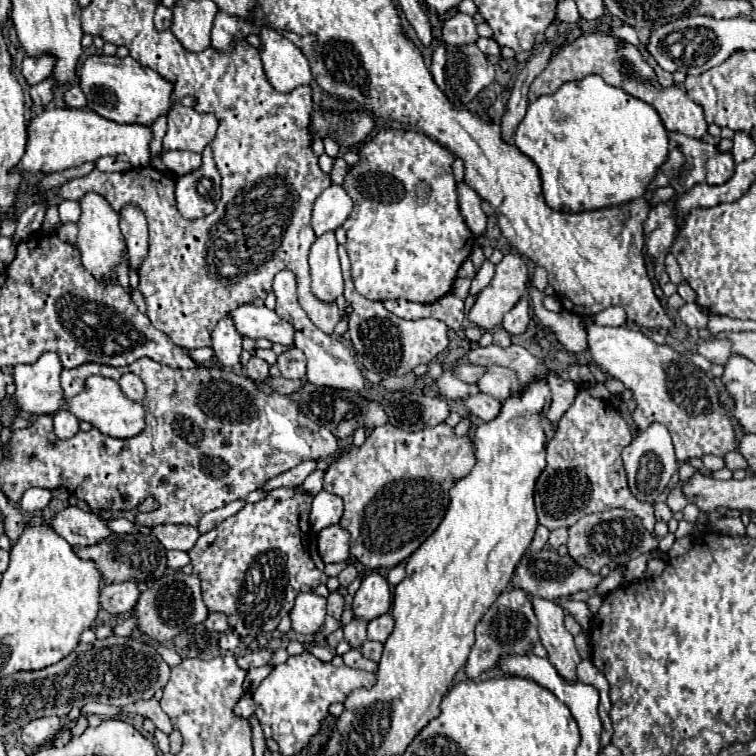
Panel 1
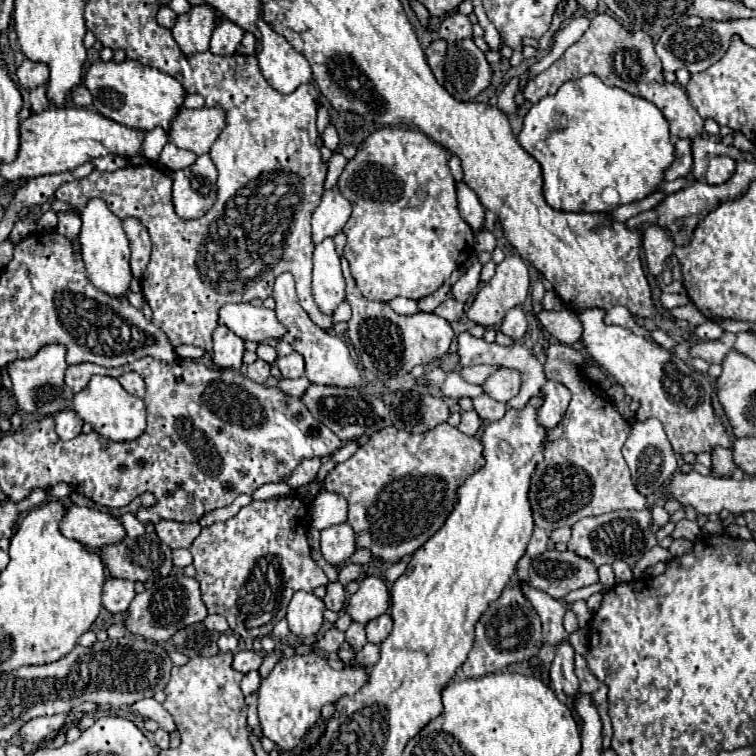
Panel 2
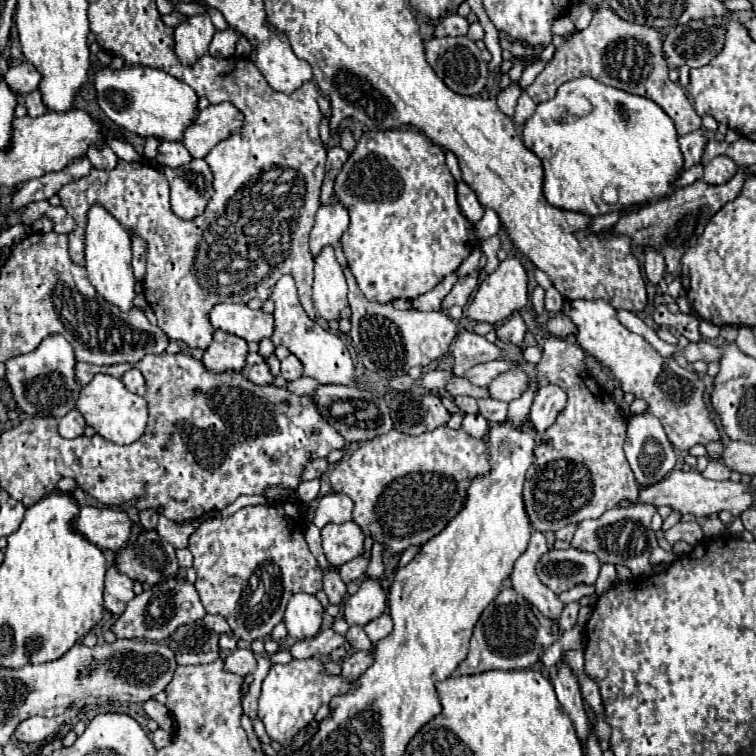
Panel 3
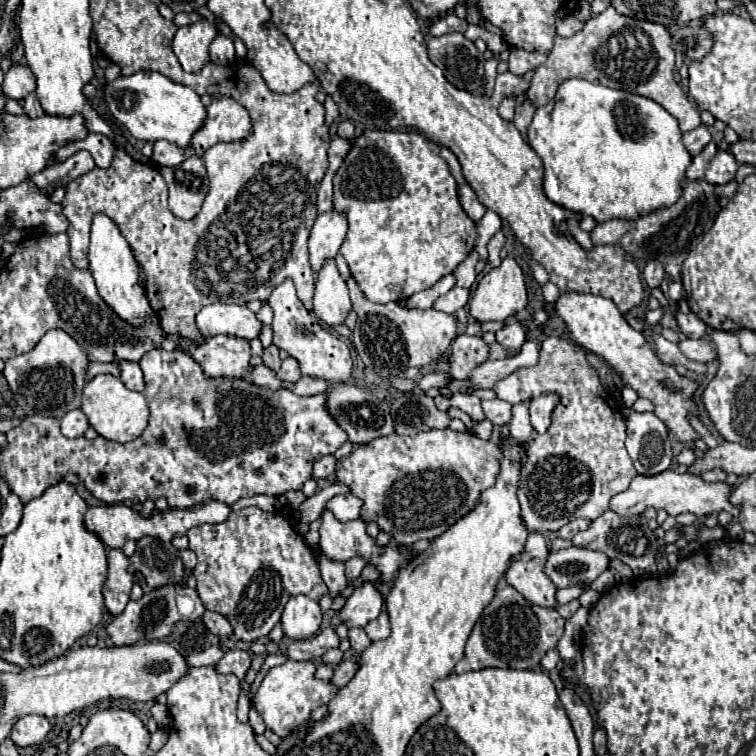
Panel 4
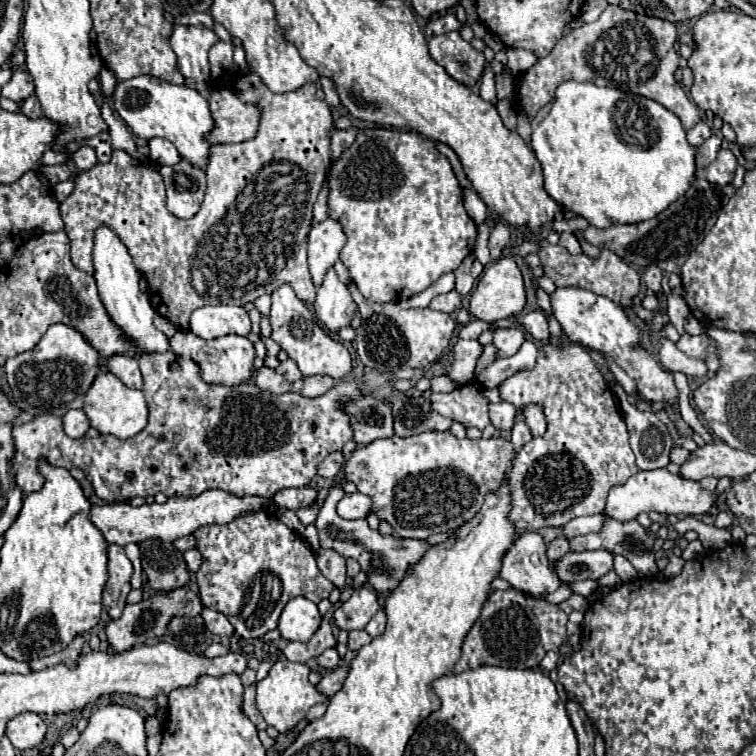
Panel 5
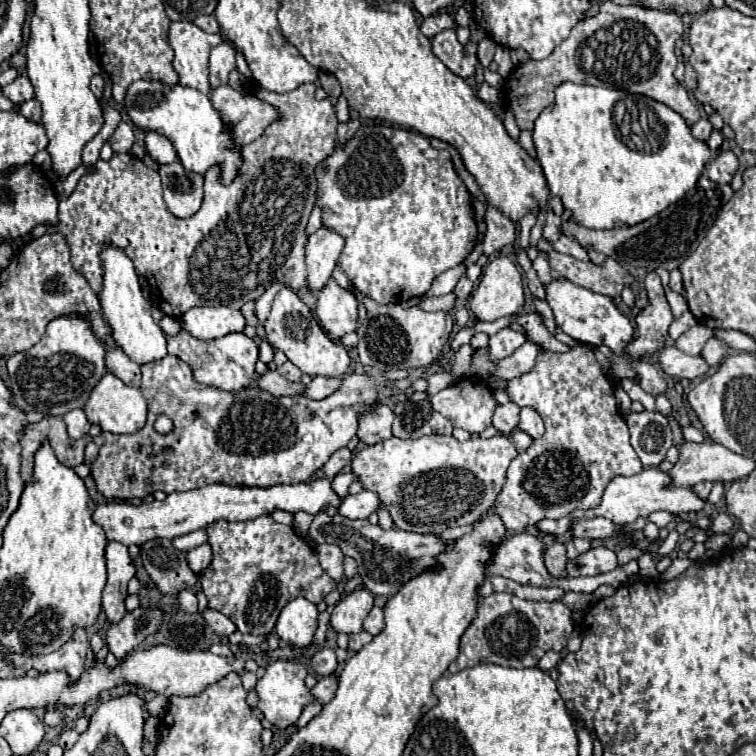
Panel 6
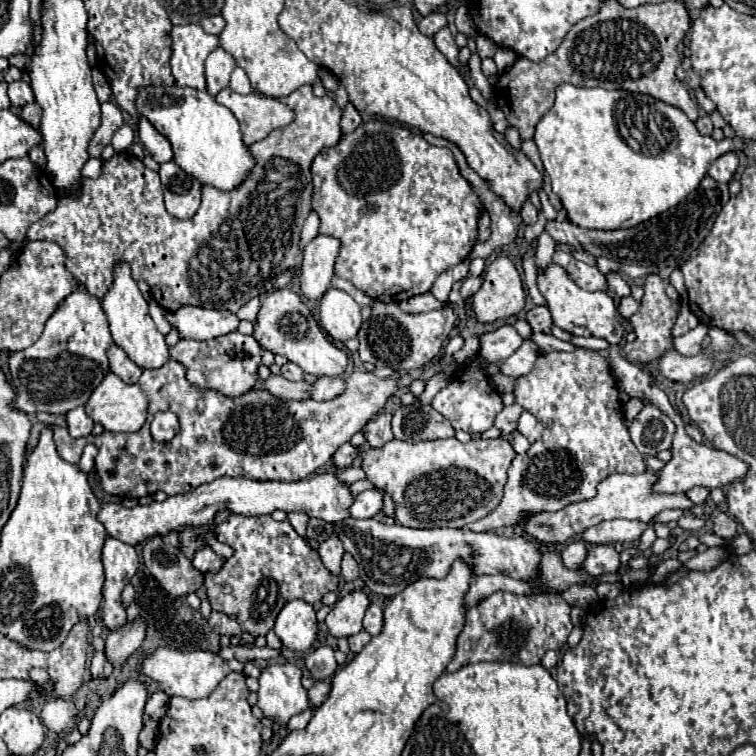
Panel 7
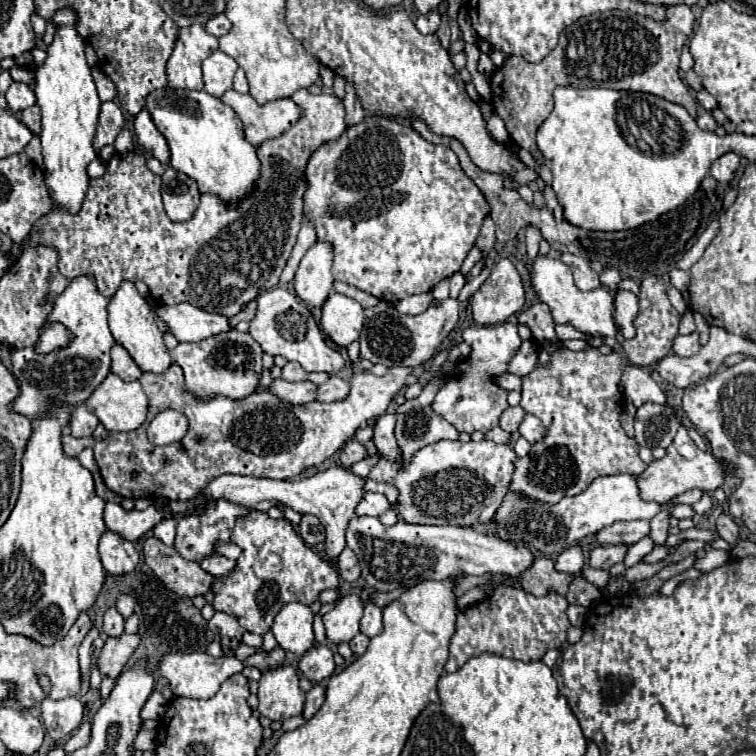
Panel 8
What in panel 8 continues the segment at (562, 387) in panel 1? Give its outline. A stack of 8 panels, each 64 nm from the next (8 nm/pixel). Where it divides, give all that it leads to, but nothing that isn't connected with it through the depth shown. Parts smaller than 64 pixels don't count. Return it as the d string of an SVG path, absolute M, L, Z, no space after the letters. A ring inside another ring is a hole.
M526 414L526 418L524 418L524 422L520 424L520 436L522 438L526 438L530 444L536 444L538 440L542 440L544 438L544 424L536 418L536 416L532 416L532 414Z

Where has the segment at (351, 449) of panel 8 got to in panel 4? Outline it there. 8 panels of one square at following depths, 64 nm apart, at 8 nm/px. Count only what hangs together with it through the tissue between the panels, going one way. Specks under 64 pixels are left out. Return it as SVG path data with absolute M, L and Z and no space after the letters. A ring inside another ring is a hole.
M324 456L322 460L318 460L314 464L314 478L328 478L336 472L336 466L338 466L338 460L336 456Z

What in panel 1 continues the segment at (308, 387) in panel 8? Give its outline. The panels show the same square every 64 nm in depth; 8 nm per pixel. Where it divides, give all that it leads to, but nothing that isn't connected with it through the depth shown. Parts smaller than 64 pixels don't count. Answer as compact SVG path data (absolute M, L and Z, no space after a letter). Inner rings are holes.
M252 356L250 362L246 364L246 376L252 378L254 382L262 382L268 378L268 364L264 360L260 360L258 356Z

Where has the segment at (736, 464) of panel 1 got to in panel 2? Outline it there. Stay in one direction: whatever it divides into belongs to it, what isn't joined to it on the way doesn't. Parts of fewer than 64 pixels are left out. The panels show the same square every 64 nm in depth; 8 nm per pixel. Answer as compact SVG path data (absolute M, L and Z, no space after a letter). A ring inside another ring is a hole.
M714 448L710 452L712 456L712 466L710 466L710 474L714 478L728 478L734 470L736 470L736 464L732 460L732 452L730 448Z

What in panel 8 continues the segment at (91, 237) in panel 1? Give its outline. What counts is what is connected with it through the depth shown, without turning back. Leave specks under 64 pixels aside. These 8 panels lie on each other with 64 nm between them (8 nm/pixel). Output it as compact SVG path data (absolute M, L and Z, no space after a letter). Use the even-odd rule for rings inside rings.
M122 282L120 290L112 296L112 302L108 306L108 320L112 336L116 338L118 344L122 344L128 350L128 354L134 358L134 362L140 366L142 372L154 372L154 374L166 372L166 368L172 364L172 358L162 342L162 332L158 330L154 312L146 304L146 300L138 294L132 282Z

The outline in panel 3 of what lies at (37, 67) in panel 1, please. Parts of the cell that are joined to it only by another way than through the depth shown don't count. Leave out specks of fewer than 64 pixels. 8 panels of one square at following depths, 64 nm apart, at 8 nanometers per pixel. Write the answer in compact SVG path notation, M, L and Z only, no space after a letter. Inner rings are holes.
M30 62L10 66L10 70L4 74L4 82L10 86L10 90L14 94L28 94L28 92L36 90L40 80L42 80L40 72Z

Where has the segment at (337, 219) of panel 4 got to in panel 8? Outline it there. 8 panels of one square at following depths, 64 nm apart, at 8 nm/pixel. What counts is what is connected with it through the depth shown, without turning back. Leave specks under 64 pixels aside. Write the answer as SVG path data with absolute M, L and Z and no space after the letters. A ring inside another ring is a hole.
M316 242L300 260L294 276L294 290L304 304L322 308L332 292L332 286L332 246Z

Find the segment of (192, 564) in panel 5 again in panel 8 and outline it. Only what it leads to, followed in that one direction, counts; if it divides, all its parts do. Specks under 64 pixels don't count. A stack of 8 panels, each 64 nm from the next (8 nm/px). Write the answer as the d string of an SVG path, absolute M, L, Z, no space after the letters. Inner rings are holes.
M214 554L214 556L206 558L206 560L202 560L200 566L206 572L214 574L214 576L226 576L226 574L230 574L236 568L236 560L230 560L230 558L224 558L224 556Z

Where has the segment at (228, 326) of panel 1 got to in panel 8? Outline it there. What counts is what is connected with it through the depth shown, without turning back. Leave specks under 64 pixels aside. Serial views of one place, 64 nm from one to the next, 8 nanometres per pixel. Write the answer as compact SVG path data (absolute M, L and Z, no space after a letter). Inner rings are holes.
M234 328L200 342L180 342L174 350L170 350L172 360L184 372L186 390L200 400L210 400L214 396L242 400L254 394L258 390L258 380L262 374L262 354L264 352L260 344L250 334L242 334Z

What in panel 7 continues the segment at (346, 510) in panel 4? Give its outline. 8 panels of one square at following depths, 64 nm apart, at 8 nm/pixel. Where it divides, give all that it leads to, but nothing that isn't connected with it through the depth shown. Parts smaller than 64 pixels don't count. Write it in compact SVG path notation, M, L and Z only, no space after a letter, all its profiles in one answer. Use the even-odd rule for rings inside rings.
M366 490L356 496L350 514L354 518L374 518L382 510L382 494L378 490Z

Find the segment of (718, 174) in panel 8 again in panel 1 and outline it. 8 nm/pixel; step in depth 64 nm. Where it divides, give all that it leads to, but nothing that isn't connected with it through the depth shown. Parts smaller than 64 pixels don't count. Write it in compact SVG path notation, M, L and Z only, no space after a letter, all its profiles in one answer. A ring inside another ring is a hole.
M730 152L716 154L706 164L706 182L708 184L724 184L726 180L732 178L734 168L736 168L736 164L734 164Z

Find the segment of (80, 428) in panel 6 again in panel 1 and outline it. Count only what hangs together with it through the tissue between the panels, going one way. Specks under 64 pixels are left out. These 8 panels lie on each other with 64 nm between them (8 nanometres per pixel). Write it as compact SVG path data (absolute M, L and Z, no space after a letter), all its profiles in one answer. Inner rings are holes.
M58 410L54 414L54 434L60 438L60 440L68 440L72 438L76 432L80 430L80 420L68 412L68 410Z

